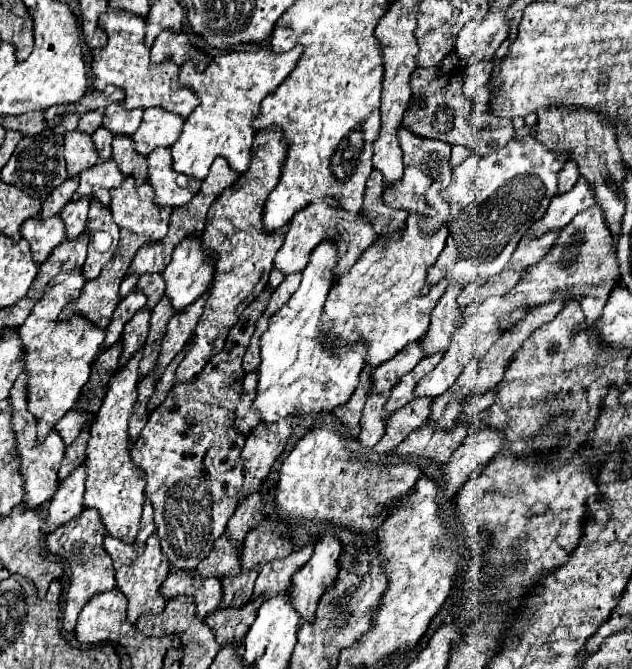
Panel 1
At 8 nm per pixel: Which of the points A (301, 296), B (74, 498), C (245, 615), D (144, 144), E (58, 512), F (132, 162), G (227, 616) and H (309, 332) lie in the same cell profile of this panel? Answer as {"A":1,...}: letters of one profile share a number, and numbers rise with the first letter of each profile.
{"A":1,"B":2,"C":3,"D":4,"E":2,"F":5,"G":3,"H":1}

